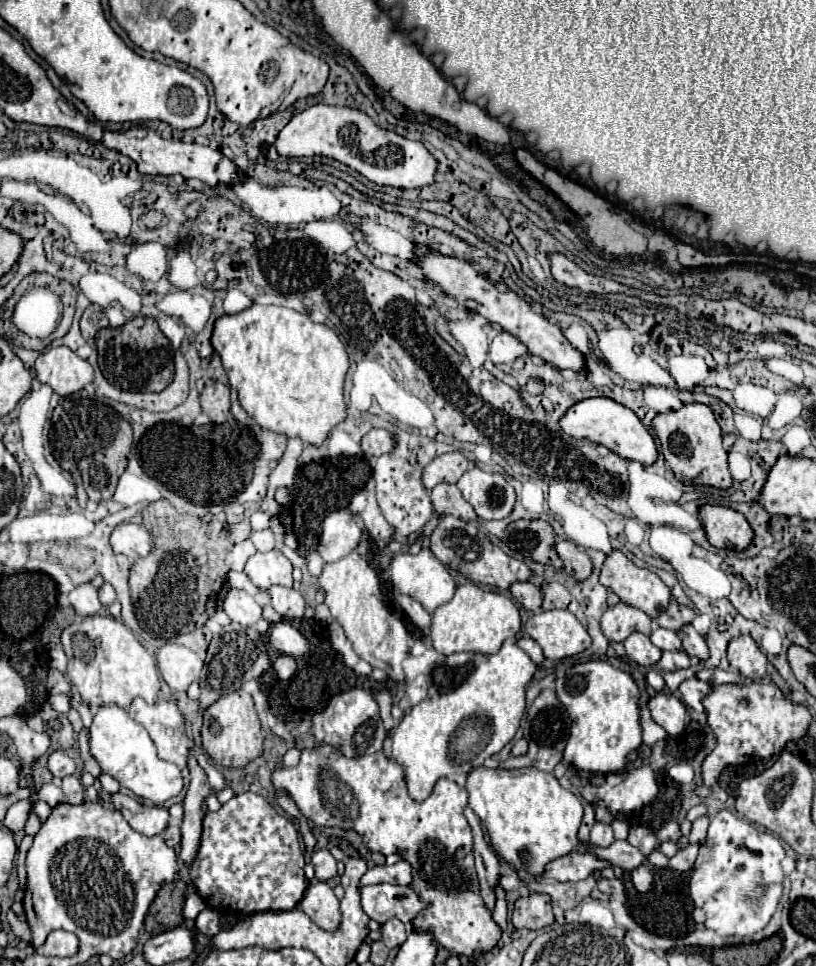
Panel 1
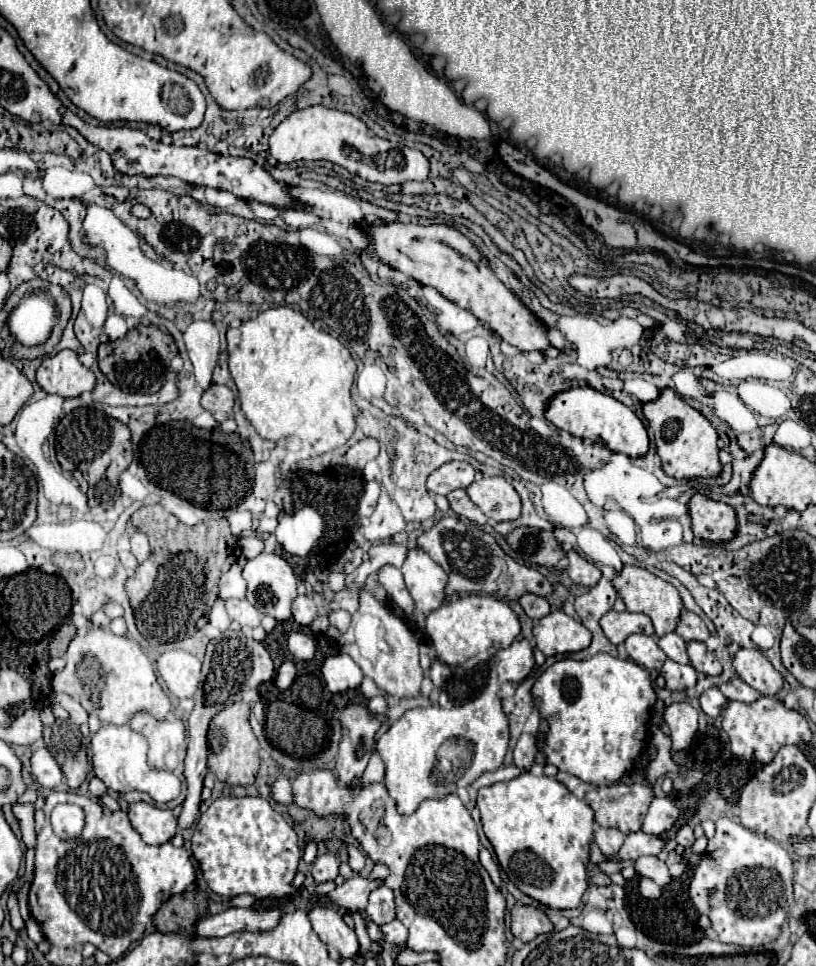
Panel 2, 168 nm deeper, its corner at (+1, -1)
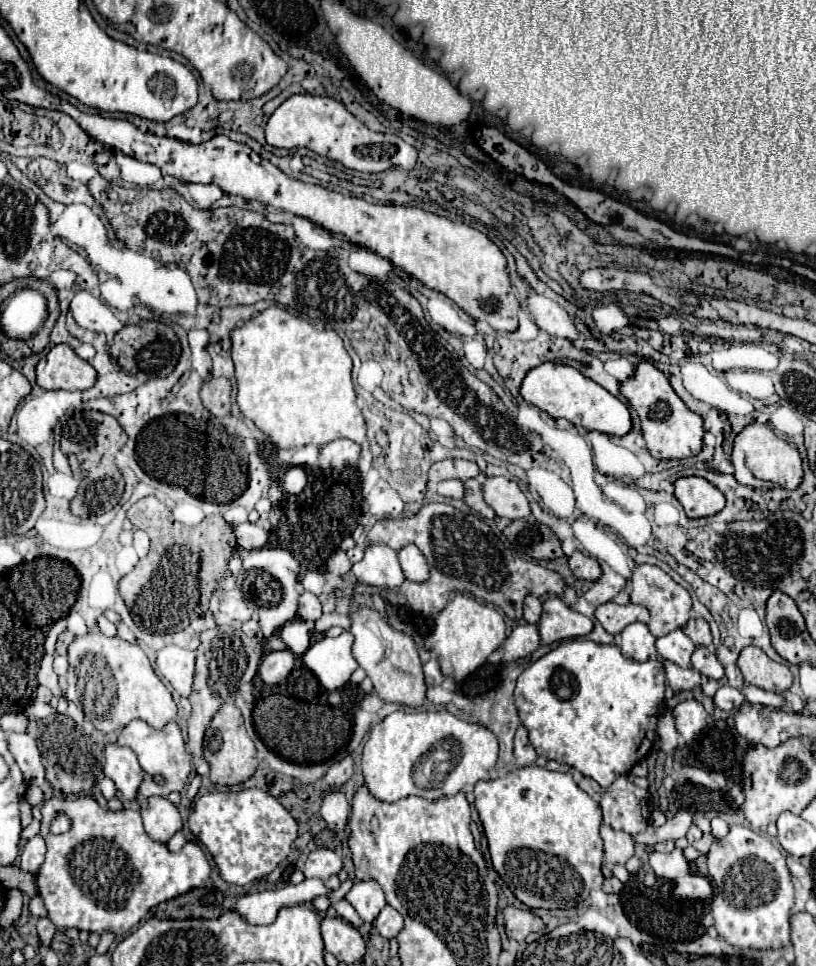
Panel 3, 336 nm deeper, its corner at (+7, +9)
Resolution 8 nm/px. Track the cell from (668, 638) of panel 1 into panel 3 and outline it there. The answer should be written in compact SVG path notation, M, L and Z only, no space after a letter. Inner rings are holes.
M681 629L671 631L669 635L657 639L657 653L663 659L667 659L679 667L691 667L693 651L695 651L695 643Z

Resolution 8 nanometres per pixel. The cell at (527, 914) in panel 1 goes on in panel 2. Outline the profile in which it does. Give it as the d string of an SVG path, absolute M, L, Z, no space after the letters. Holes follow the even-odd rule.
M515 905L511 909L511 933L521 941L533 941L537 935L551 933L553 923L545 915L543 907Z

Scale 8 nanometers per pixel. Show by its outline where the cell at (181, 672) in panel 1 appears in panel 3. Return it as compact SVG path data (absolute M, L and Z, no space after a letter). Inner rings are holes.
M169 645L157 653L157 667L181 697L191 695L195 673L195 651Z

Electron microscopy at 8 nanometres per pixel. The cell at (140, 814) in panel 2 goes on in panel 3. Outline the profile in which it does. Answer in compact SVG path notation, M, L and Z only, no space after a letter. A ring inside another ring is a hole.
M165 797L141 799L141 817L147 835L153 841L167 843L177 831L183 829L179 809Z

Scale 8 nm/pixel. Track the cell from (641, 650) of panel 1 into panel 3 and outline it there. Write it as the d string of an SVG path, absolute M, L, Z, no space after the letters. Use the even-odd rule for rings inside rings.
M631 623L621 631L621 651L627 659L631 661L649 661L657 659L657 649L655 649L657 637L649 631L645 623Z

